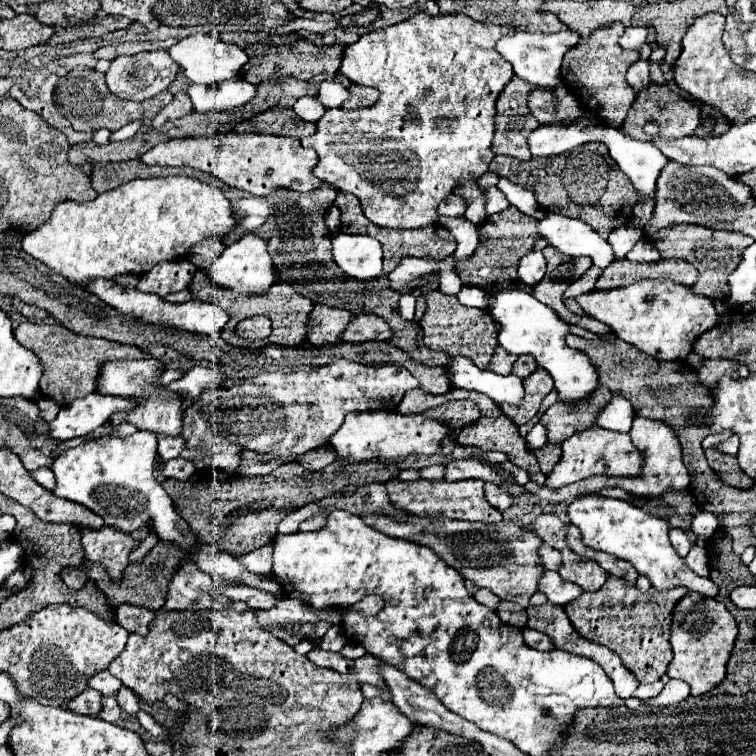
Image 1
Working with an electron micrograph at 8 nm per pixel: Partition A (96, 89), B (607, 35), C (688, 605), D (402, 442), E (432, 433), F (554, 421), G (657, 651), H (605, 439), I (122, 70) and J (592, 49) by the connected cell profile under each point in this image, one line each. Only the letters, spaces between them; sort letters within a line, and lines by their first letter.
A
B J
C
D E
F
G
H
I

